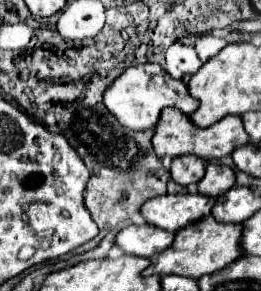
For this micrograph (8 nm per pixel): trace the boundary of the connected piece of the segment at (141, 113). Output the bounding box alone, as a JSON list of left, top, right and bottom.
[103,64,199,130]

